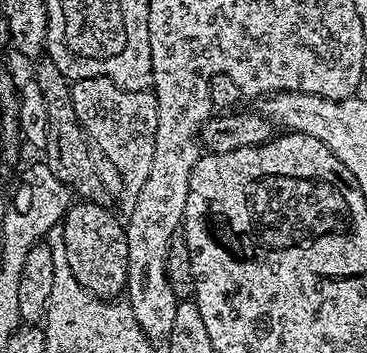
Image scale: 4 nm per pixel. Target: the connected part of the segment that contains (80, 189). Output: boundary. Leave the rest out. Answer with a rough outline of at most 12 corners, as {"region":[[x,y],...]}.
{"region":[[37,62],[48,107],[46,166],[81,200],[108,194],[76,119],[70,82]]}

